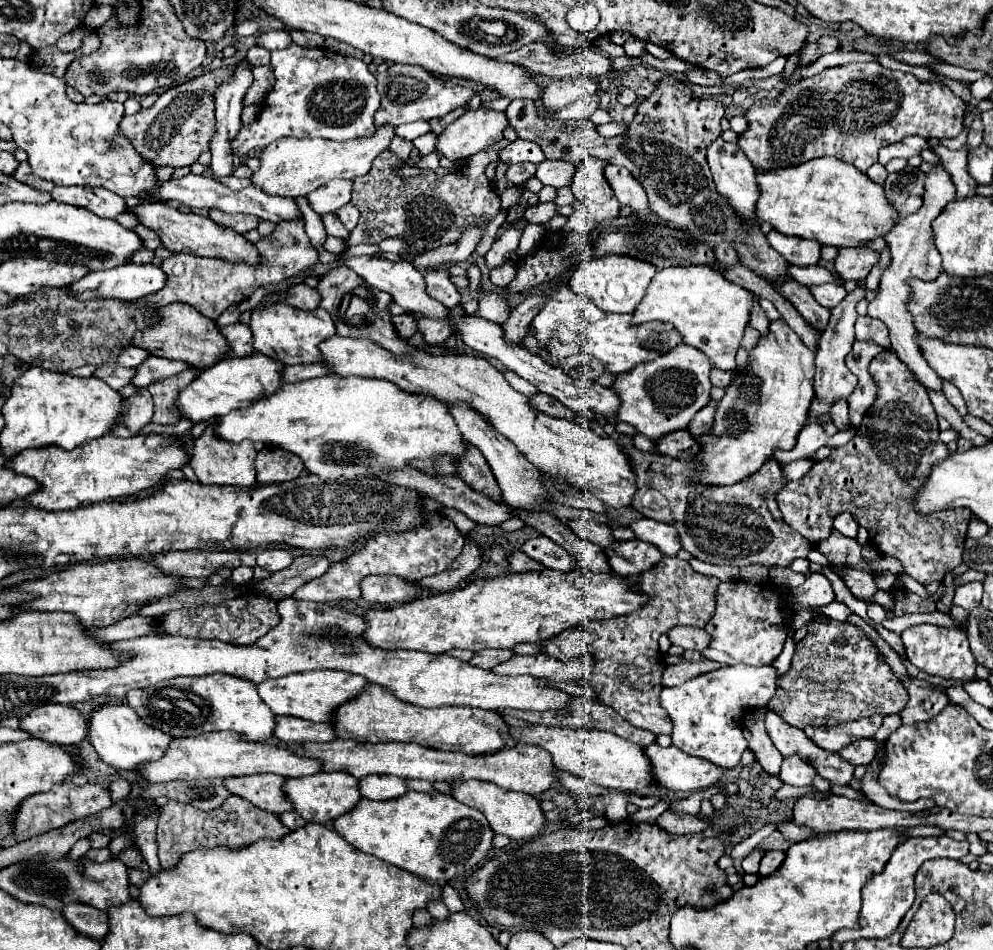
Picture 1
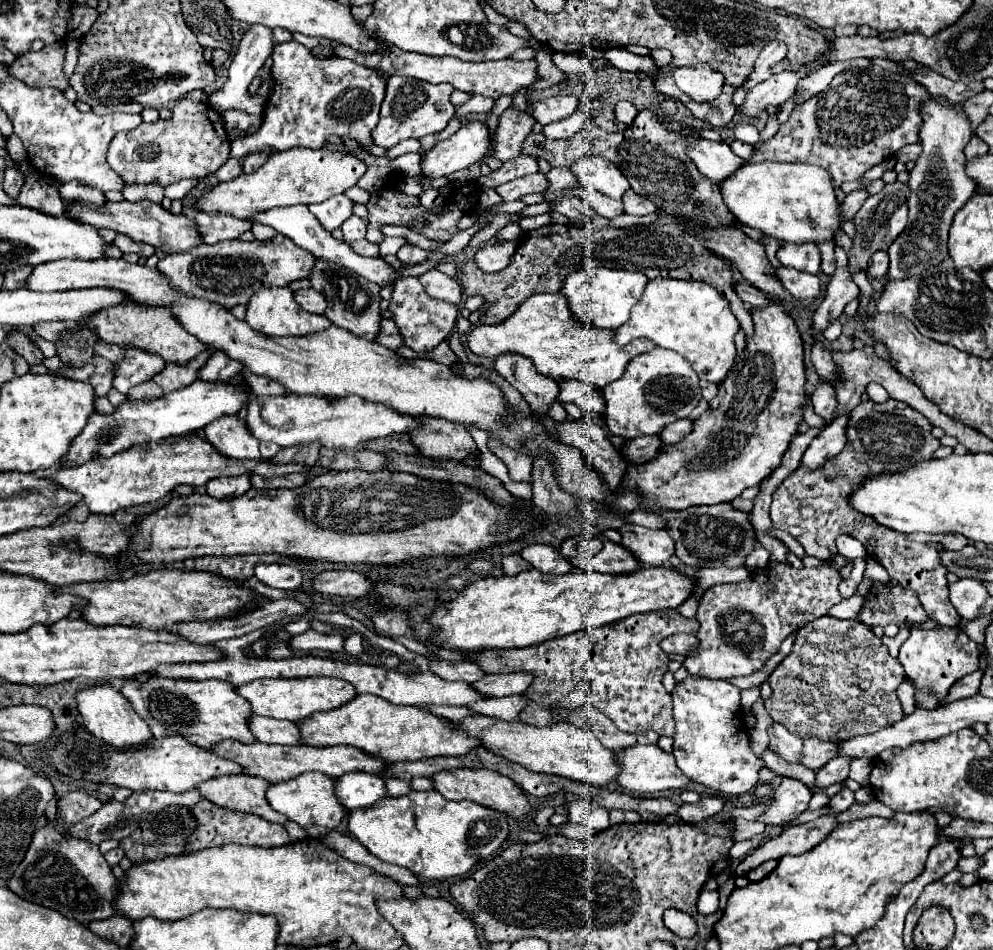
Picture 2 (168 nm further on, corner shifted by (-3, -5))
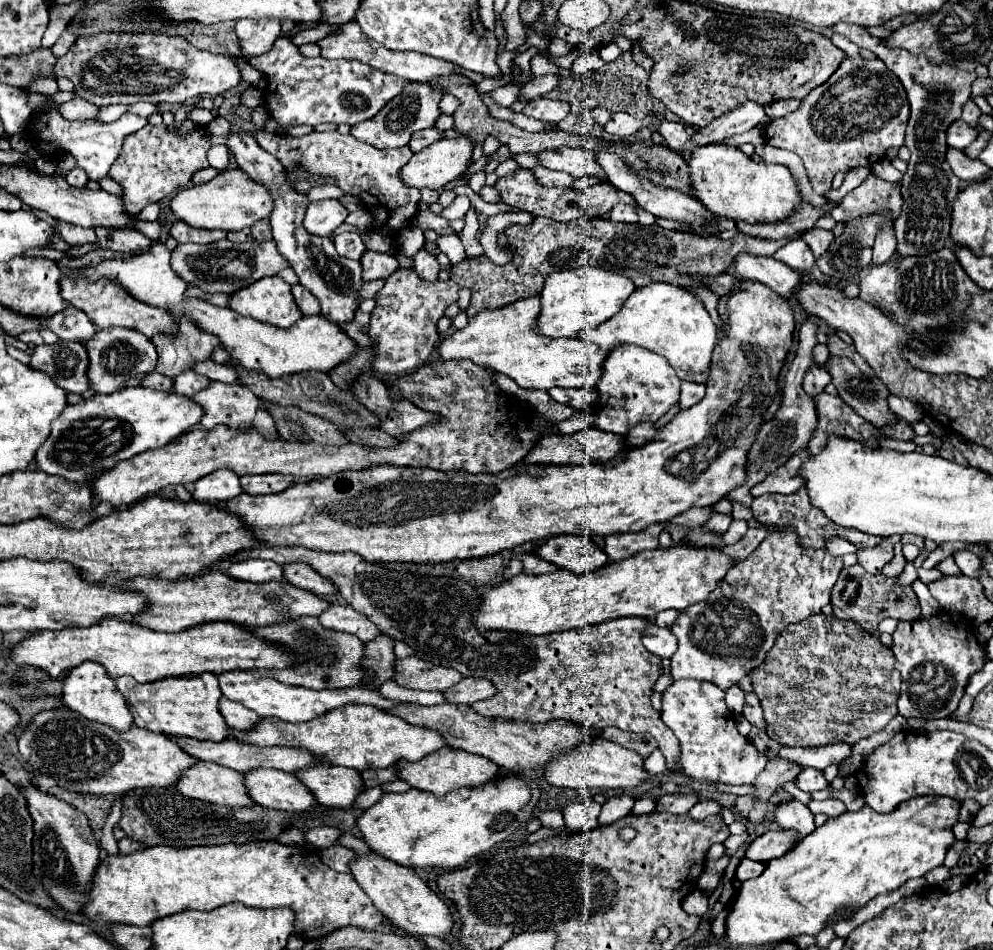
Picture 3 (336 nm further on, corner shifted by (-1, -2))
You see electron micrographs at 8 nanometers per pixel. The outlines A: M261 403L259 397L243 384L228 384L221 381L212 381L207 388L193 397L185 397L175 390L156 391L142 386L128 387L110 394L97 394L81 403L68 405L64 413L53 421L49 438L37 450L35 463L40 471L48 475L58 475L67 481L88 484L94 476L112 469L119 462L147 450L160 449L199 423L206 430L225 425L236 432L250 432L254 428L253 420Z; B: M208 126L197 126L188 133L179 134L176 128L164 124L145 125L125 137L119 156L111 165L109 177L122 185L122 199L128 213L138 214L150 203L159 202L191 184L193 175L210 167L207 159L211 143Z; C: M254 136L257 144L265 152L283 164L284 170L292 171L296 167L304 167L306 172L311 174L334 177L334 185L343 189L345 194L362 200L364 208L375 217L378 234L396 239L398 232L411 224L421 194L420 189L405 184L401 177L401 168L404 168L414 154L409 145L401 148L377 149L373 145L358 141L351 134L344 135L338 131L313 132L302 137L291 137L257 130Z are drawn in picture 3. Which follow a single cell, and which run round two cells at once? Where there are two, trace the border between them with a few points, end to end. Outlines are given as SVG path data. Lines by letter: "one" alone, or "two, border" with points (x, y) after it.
A: two, border (191, 399), (195, 400), (202, 407), (203, 414), (200, 422)
B: one
C: one

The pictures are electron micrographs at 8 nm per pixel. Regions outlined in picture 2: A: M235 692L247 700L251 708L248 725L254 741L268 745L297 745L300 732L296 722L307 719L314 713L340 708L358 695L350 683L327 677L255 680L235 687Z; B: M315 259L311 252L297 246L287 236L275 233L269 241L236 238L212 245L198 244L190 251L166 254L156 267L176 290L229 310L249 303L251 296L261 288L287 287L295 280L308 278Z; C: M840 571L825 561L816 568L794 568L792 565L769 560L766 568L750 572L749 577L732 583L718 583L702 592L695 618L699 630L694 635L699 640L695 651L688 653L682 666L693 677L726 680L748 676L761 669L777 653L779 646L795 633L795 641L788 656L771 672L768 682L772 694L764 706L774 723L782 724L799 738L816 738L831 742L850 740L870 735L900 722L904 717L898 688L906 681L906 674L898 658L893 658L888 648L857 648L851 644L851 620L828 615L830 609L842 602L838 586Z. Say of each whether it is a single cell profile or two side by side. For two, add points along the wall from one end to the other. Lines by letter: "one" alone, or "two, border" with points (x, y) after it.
A: two, border (252, 714), (286, 719), (295, 723)
B: one
C: two, border (827, 615), (812, 619), (795, 631)

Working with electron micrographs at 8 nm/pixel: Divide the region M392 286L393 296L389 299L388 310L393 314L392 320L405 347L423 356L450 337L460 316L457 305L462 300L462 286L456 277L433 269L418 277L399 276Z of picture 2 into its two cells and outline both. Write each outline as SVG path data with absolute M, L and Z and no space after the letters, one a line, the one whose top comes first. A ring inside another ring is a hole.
M433 269L418 276L418 279L428 296L445 300L450 304L461 303L462 286L456 277L447 276L444 272Z
M399 276L392 286L393 296L389 299L388 310L393 314L392 320L397 325L398 335L401 335L405 347L423 356L450 337L460 316L457 305L428 296L418 277Z

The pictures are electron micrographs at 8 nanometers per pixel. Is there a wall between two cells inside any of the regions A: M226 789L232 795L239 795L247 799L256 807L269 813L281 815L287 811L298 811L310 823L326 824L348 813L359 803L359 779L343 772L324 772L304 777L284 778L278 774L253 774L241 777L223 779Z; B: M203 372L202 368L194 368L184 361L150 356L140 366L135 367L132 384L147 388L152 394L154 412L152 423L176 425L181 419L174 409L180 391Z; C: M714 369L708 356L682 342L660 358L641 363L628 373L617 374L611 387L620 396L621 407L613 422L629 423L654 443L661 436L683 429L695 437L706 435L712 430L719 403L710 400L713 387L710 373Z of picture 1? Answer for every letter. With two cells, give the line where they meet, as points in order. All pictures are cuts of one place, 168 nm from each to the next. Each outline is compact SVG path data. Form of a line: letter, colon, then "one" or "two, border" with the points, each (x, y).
A: two, border (287, 778), (283, 783), (282, 789), (294, 809)
B: two, border (196, 375), (191, 369), (187, 369), (156, 382), (151, 382), (146, 387)
C: two, border (710, 401), (692, 417), (687, 428)

